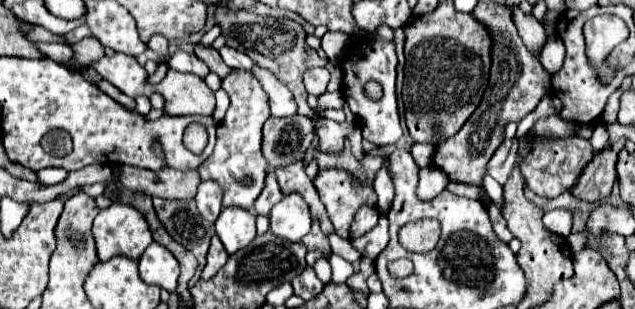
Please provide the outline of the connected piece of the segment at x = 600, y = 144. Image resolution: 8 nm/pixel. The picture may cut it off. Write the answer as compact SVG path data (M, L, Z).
M597 124L593 128L593 136L591 136L591 146L593 146L593 152L601 152L609 146L609 134L607 134L607 128L603 124Z

